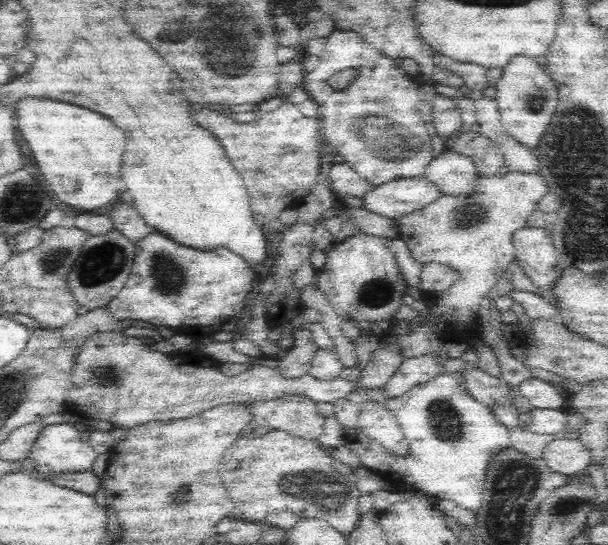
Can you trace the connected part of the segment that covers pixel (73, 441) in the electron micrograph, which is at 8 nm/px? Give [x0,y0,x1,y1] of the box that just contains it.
[29,423,98,476]

